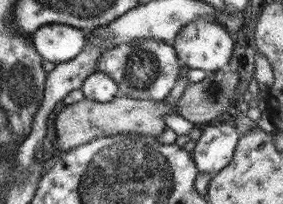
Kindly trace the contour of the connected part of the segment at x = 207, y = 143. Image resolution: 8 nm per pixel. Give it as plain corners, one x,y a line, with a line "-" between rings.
212,122
202,125
201,134
192,148
191,158
200,174
212,174
222,170
232,158
234,147
238,142
236,128
227,123

